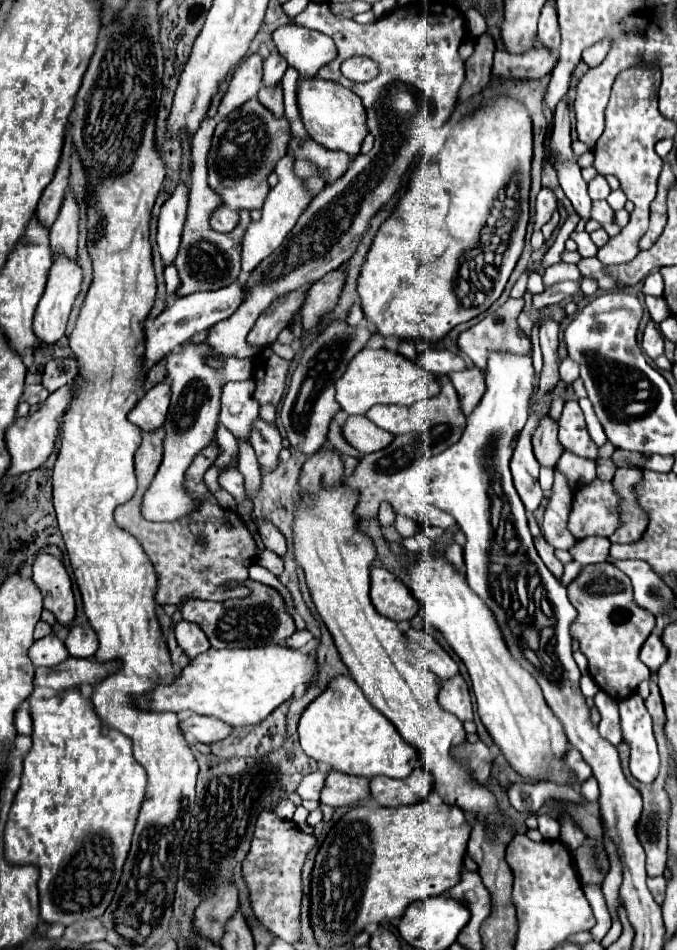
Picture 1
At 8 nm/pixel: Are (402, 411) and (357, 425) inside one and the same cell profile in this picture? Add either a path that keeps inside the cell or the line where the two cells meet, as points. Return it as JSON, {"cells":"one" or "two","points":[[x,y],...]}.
{"cells":"two","points":[[366,415],[376,426],[379,426],[382,430],[387,430],[395,437]]}

